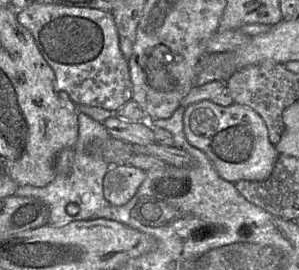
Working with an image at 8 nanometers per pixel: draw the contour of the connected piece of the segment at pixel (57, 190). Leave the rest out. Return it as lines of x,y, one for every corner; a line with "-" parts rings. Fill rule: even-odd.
78,112
78,136
74,145
75,158
72,171
68,175
57,175
48,185
44,187
19,186
16,196
32,197
44,201
49,209
50,216
48,224
53,227
63,227
74,221
85,221
91,219
94,214
110,205
103,195
103,178
110,165
105,161
93,158
87,154
87,144
93,139
104,140
110,135
101,122
98,122
83,112
-
75,203
79,211
75,215
67,213
67,205

